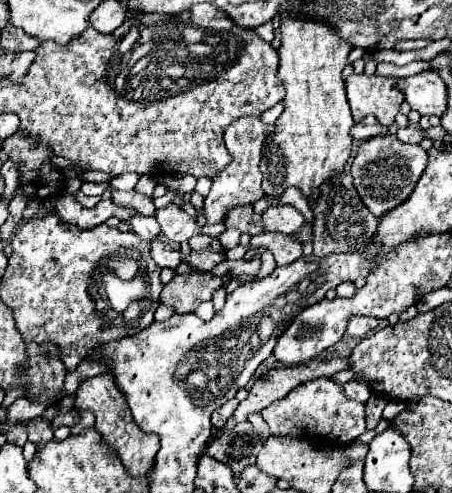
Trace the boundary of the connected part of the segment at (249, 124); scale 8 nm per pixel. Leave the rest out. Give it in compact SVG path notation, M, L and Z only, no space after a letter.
M242 116L238 120L234 120L226 130L236 130L232 134L226 134L226 148L228 152L234 156L234 162L230 166L226 166L218 176L212 178L212 188L210 194L204 198L204 214L208 224L220 224L226 218L226 212L234 206L240 204L254 204L256 200L260 200L264 196L262 190L262 172L258 168L260 164L260 148L262 148L262 140L266 138L266 130L272 130L272 126L264 126L260 122L260 118L256 116Z

